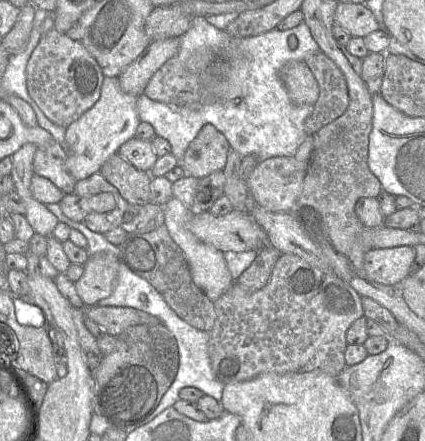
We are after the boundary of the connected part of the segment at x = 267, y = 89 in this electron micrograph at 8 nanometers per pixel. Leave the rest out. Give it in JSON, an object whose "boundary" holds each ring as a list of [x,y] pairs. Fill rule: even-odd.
{"boundary":[[[302,21],[299,25],[284,31],[274,28],[268,32],[233,39],[230,42],[233,47],[232,54],[227,59],[225,78],[211,80],[208,87],[213,100],[194,108],[172,108],[165,103],[151,100],[145,94],[138,96],[136,107],[140,121],[150,123],[157,136],[165,138],[171,145],[171,153],[177,160],[177,165],[183,160],[185,151],[192,140],[196,138],[200,130],[207,124],[213,125],[228,140],[230,148],[241,156],[254,154],[258,162],[276,156],[294,156],[298,147],[307,137],[304,129],[305,119],[312,113],[312,105],[299,106],[294,104],[280,78],[282,67],[291,60],[304,61],[308,55],[315,54],[321,49],[313,38],[308,25]]]}

